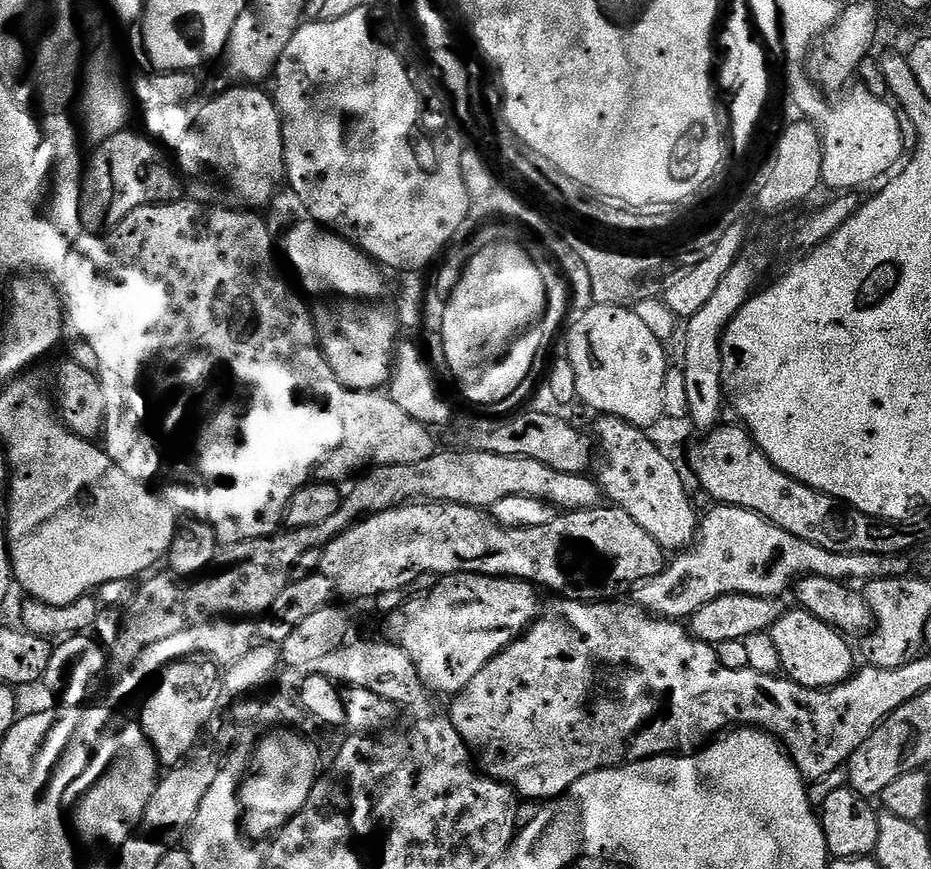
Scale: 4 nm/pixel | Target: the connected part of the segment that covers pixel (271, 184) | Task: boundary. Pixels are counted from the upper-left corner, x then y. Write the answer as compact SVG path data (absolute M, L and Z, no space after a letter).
M228 87L232 88L218 93L201 112L195 113L190 134L186 134L182 146L175 149L174 160L176 156L179 175L200 191L201 201L235 206L240 210L260 210L276 197L286 180L284 121L280 118L280 109L277 108L275 99L269 93L267 96L263 87Z

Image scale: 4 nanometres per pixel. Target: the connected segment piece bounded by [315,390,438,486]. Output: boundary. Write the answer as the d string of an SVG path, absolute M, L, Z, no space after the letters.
M345 391L342 418L346 418L346 438L342 438L342 446L338 446L338 450L334 450L334 454L330 454L330 458L316 468L315 479L321 484L340 486L351 472L360 474L391 464L422 462L438 450L438 444L432 437L433 429L406 414L383 391Z

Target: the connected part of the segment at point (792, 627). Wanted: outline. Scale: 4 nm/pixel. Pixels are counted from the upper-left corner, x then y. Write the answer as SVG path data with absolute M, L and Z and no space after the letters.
M799 606L793 608L793 612L792 609L785 611L771 631L774 646L778 646L787 679L807 688L825 690L851 680L854 675L852 648L848 645L851 643L829 624L814 618L814 614L805 612Z

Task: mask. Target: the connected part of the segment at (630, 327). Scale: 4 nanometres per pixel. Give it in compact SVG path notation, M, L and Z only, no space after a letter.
M593 303L592 308L588 308L580 316L580 321L573 326L569 327L568 332L568 352L566 352L566 358L574 366L574 374L578 378L578 390L576 395L579 403L589 404L590 407L596 411L596 414L603 414L606 416L617 416L622 418L626 422L630 422L635 428L642 428L645 430L651 429L651 424L656 424L659 420L662 420L664 416L664 407L662 406L662 386L666 382L666 374L670 367L670 361L664 357L664 348L660 345L660 340L656 337L656 332L639 316L639 311L633 310L631 307L619 308L613 304L597 304Z

